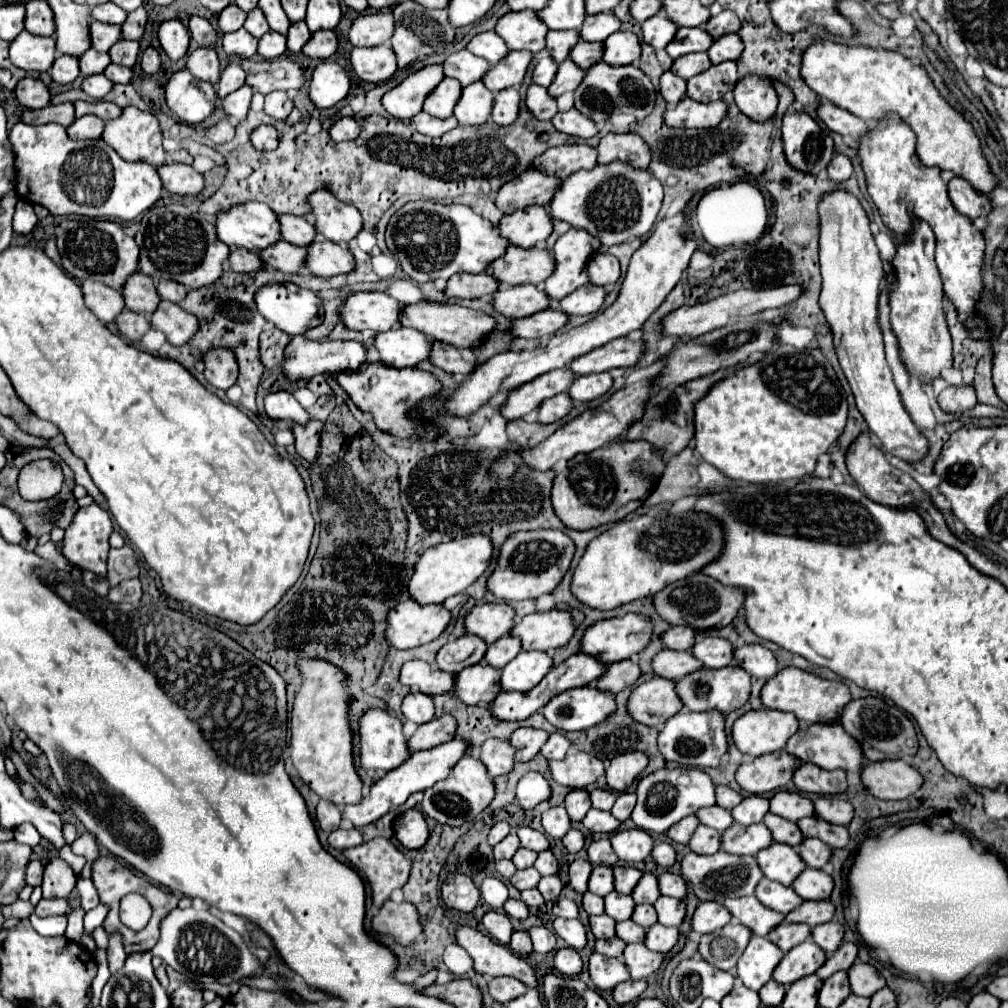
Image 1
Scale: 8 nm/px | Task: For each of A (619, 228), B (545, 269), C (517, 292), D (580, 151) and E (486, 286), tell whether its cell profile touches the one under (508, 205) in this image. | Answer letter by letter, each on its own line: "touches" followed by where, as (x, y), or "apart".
A: touches (556, 192)
B: apart
C: apart
D: touches (547, 173)
E: apart

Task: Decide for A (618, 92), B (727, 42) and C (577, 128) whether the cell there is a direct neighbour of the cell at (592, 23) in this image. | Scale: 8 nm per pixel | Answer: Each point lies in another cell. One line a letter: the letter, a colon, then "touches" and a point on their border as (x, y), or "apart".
A: apart
B: apart
C: apart

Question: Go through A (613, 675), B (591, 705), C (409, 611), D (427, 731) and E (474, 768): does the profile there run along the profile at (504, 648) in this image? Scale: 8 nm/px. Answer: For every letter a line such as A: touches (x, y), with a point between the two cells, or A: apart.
A: apart
B: apart
C: apart
D: apart
E: apart

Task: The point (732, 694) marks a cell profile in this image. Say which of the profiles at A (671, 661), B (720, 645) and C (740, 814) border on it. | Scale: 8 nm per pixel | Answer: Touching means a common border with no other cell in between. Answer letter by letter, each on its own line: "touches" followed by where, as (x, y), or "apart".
A: touches (690, 673)
B: touches (719, 667)
C: apart

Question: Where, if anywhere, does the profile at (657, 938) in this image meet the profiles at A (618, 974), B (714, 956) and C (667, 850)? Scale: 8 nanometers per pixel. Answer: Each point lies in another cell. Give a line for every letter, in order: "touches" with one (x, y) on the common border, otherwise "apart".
A: apart
B: apart
C: apart

